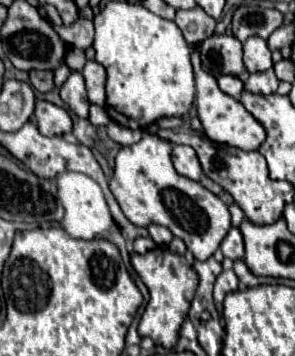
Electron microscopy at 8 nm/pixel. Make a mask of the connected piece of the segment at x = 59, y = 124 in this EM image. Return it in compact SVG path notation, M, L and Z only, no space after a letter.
M36 101L36 111L34 111L36 119L38 119L38 131L42 135L62 135L72 131L72 121L70 115L66 113L66 109L48 103L48 101Z

